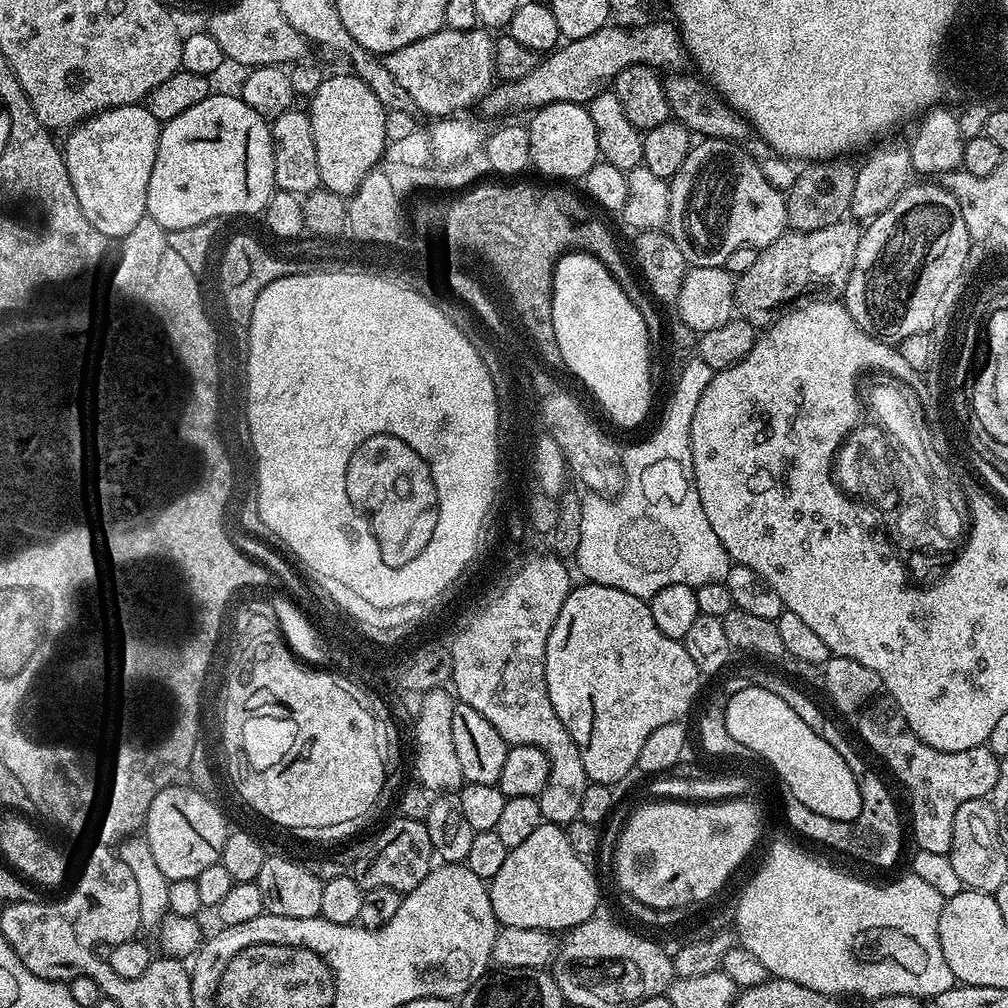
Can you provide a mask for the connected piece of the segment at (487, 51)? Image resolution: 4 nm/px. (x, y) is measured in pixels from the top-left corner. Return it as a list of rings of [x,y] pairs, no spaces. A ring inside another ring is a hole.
[[[480,26],[470,30],[443,27],[426,38],[418,38],[418,42],[410,42],[410,46],[383,53],[382,61],[414,98],[421,113],[425,112],[428,118],[452,118],[471,104],[479,105],[480,99],[493,88],[497,79],[493,43],[493,37]]]

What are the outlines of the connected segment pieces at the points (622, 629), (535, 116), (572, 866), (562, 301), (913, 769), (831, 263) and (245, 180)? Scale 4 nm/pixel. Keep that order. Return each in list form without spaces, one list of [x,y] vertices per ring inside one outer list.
[[[580,582],[568,593],[566,602],[562,602],[562,610],[558,614],[558,622],[554,622],[554,630],[550,630],[550,638],[546,642],[546,690],[550,694],[550,702],[554,706],[554,714],[566,726],[570,738],[574,738],[574,746],[578,746],[578,754],[582,754],[582,766],[586,766],[586,774],[593,784],[616,786],[619,780],[627,778],[634,772],[638,762],[638,754],[646,738],[667,724],[683,721],[684,715],[692,708],[696,695],[700,692],[702,673],[694,666],[694,658],[686,654],[683,643],[674,638],[666,638],[662,630],[654,622],[654,614],[648,609],[649,601],[638,598],[634,594],[626,594],[626,590],[614,590],[614,586],[602,586],[591,582]]]
[[[554,102],[544,108],[535,109],[531,113],[532,120],[527,121],[530,130],[530,158],[532,159],[532,168],[540,171],[544,176],[557,176],[557,181],[568,182],[564,180],[579,181],[600,160],[600,151],[598,150],[598,134],[594,131],[594,118],[590,118],[587,107],[583,104],[574,102]]]
[[[547,822],[540,824],[538,830],[534,830],[534,834],[526,838],[526,842],[508,850],[506,862],[502,862],[498,874],[494,874],[494,878],[490,881],[488,893],[492,899],[497,921],[505,928],[518,926],[560,934],[593,919],[597,915],[596,907],[600,904],[600,888],[596,885],[597,873],[593,869],[592,873],[584,864],[587,864],[585,857],[571,849],[565,829],[561,825]]]
[[[567,252],[556,263],[552,279],[552,321],[556,341],[562,352],[568,355],[569,363],[586,381],[586,387],[594,390],[591,399],[604,407],[604,412],[620,428],[636,428],[648,416],[654,396],[653,379],[648,369],[648,334],[638,306],[618,286],[616,279],[588,252]]]
[[[887,694],[879,697],[875,703],[875,708],[869,708],[864,719],[855,722],[854,728],[860,731],[860,736],[865,741],[860,736],[859,739],[866,745],[867,751],[872,754],[877,752],[884,759],[885,766],[904,783],[904,788],[908,791],[909,798],[912,799],[912,836],[916,839],[917,845],[915,847],[921,852],[948,855],[952,851],[954,814],[958,814],[958,806],[962,806],[962,802],[991,797],[1000,777],[998,757],[987,746],[958,750],[957,752],[934,750],[934,746],[926,746],[926,742],[922,742],[922,738],[913,734],[902,710],[898,710],[896,703]]]
[[[843,218],[833,225],[809,232],[785,231],[770,246],[759,249],[750,270],[734,280],[734,304],[741,313],[768,312],[811,288],[843,289],[854,266],[861,229],[851,219]]]
[[[209,94],[198,106],[190,106],[178,118],[163,121],[158,138],[154,170],[150,170],[147,215],[171,231],[198,226],[219,216],[255,217],[277,191],[274,178],[274,150],[269,121],[259,116],[239,95]]]

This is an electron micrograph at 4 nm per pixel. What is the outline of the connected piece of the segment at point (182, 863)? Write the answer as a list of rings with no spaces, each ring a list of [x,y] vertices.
[[[161,787],[159,794],[150,802],[142,832],[150,842],[150,850],[154,850],[158,870],[162,870],[169,882],[195,880],[198,874],[202,874],[202,870],[206,870],[206,866],[214,866],[220,862],[222,846],[228,837],[230,825],[215,808],[217,805],[203,797],[195,788],[168,787]]]

